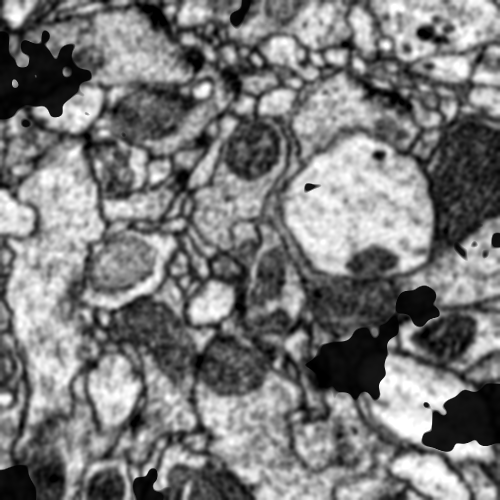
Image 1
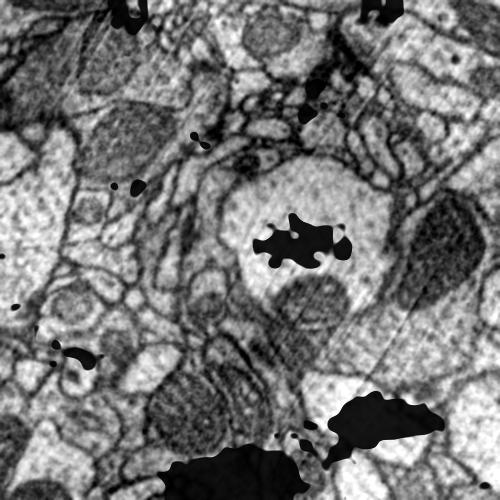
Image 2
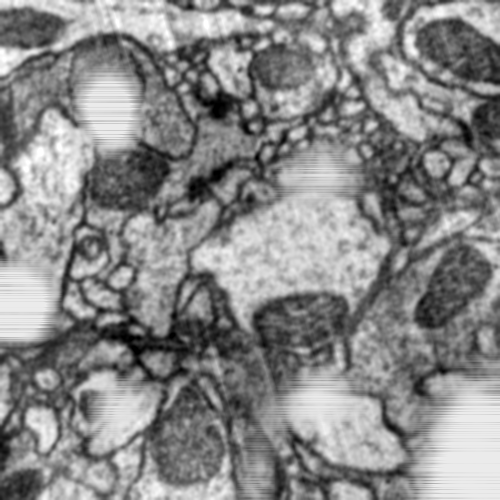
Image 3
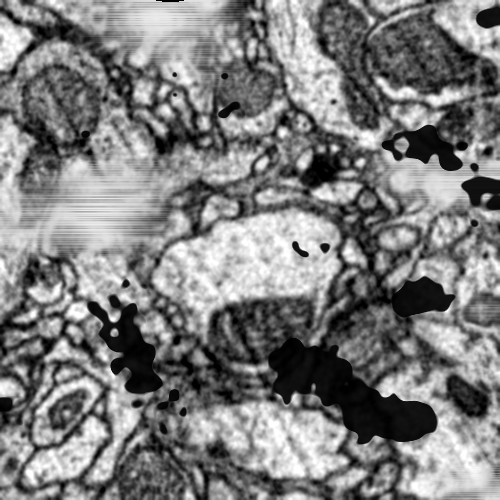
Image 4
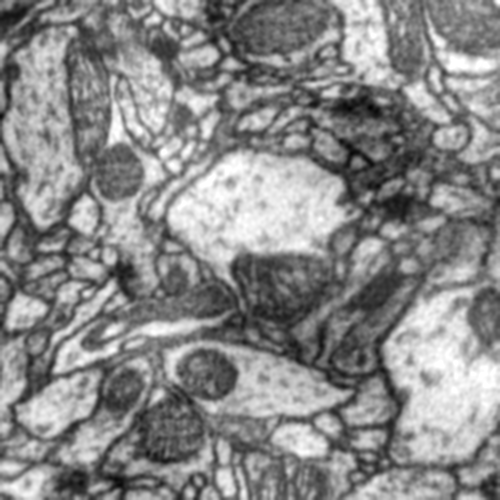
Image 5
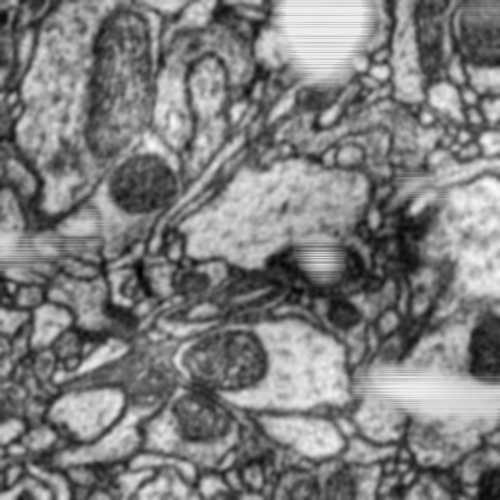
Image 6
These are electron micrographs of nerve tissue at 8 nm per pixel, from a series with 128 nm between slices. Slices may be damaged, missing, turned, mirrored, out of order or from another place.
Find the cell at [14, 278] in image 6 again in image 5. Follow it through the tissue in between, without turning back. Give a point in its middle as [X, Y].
[44, 266]

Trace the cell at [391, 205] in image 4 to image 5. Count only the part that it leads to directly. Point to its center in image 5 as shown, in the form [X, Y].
[388, 190]

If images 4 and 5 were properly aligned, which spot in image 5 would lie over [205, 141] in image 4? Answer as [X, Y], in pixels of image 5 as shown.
[216, 80]

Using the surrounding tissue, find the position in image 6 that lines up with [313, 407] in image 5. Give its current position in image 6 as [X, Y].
[345, 412]

